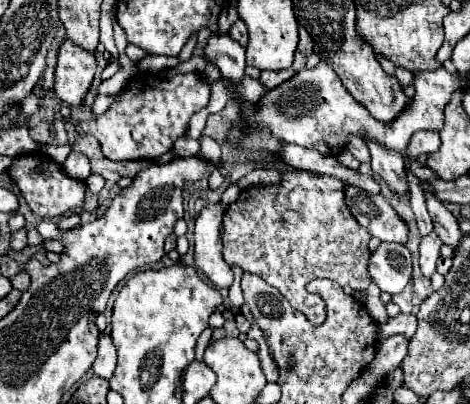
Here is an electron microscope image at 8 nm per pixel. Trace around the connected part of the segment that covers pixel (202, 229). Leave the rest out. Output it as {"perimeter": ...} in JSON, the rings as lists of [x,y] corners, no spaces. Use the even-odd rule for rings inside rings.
{"perimeter":[[[208,203],[196,217],[194,231],[194,251],[196,251],[196,267],[204,271],[204,275],[218,287],[228,289],[234,281],[232,269],[222,261],[222,203]]]}

